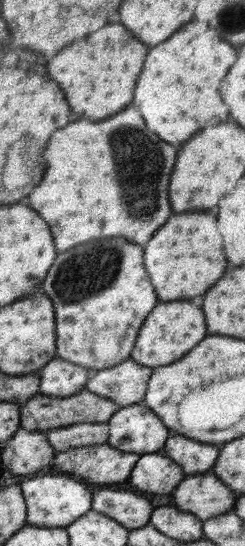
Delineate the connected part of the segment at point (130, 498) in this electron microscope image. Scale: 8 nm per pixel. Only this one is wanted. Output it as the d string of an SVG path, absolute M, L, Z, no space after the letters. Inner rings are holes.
M133 487L131 492L126 491L126 489L102 490L102 492L98 492L98 494L94 496L93 509L111 516L112 519L118 520L120 524L123 524L124 527L130 530L142 528L143 526L150 524L152 513L155 511L150 500L146 500L144 496L134 494Z

